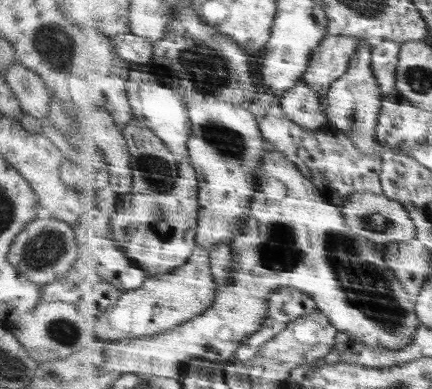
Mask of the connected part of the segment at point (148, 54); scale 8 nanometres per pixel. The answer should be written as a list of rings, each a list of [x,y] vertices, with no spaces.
[[[133,31],[125,35],[111,36],[111,39],[116,44],[121,57],[135,65],[147,66],[156,59],[156,43],[153,40],[134,34]]]

